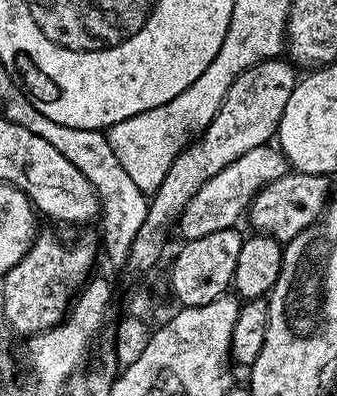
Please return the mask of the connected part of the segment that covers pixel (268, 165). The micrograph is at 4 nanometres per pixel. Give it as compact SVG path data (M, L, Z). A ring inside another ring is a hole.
M267 145L248 149L244 157L236 157L228 169L220 169L192 201L183 209L179 216L176 231L182 234L183 240L195 239L196 237L208 237L208 233L223 231L237 224L237 219L247 214L250 210L250 203L260 192L272 181L288 174L286 156L282 154L277 146Z

